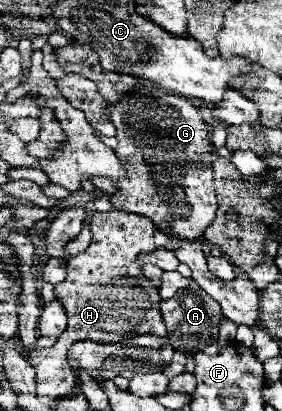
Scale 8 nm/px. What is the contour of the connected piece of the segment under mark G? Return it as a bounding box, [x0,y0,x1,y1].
[103,79,217,239]

